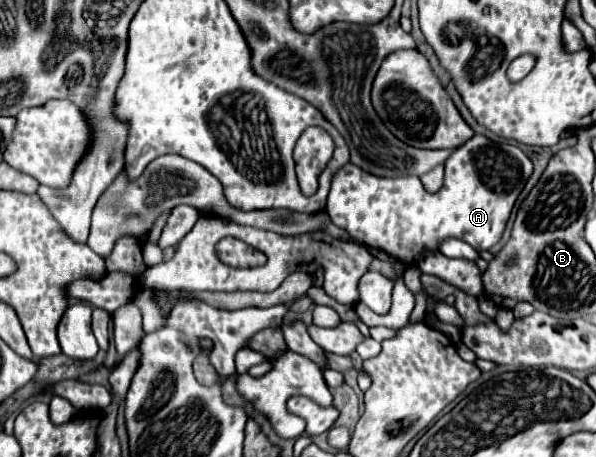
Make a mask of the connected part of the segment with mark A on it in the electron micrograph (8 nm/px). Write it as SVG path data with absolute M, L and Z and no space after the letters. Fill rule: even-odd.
M473 135L461 147L457 147L451 157L445 161L445 185L437 193L427 193L419 181L419 177L375 177L353 163L341 167L331 183L331 191L327 197L327 215L331 221L345 229L357 241L379 247L393 255L395 259L407 263L409 267L417 267L423 251L437 251L439 243L447 237L461 239L469 243L475 251L491 249L503 235L505 223L511 215L511 209L525 187L525 181L533 173L531 159L515 145L493 141L485 135Z

